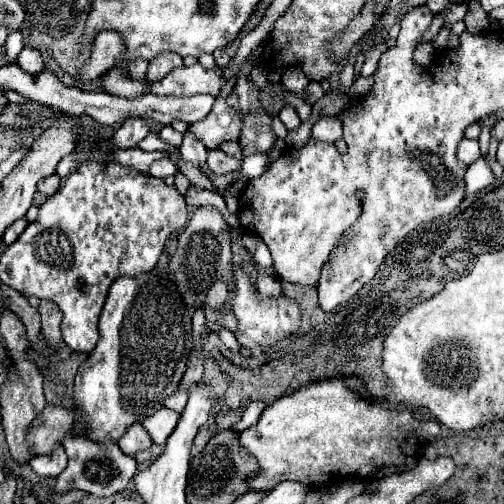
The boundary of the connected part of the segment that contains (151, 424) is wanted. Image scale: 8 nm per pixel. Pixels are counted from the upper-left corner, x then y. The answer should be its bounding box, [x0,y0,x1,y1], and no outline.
[142,408,180,444]

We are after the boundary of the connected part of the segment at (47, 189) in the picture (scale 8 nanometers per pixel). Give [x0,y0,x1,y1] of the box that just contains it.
[38,174,60,196]

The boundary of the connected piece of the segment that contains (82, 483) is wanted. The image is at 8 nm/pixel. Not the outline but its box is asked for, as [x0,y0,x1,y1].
[56,438,136,498]

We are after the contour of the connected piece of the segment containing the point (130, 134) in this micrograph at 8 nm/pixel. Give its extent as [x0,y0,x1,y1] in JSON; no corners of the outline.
[114,118,150,148]

